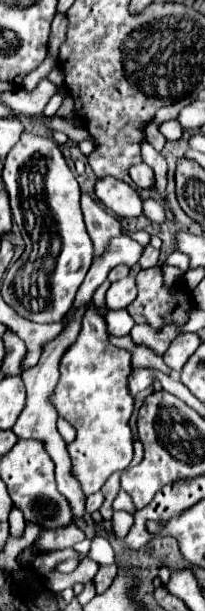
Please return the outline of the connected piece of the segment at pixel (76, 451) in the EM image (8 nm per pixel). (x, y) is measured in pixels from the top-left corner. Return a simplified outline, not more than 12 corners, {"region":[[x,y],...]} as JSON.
{"region":[[94,302],[50,396],[86,496],[132,462],[128,350]]}

